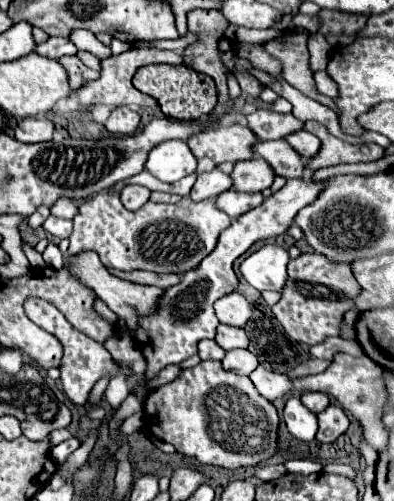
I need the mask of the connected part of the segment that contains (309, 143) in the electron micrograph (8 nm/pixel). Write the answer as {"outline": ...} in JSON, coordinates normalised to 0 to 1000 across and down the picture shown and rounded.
{"outline":[[[751,261],[751,265],[736,265],[731,273],[726,273],[726,281],[751,297],[751,305],[761,305],[761,313],[772,313],[772,317],[787,317],[787,313],[797,313],[802,305],[807,305],[807,297],[812,297],[812,277],[802,273],[802,269],[792,269],[792,265],[782,265],[782,261]]]}

